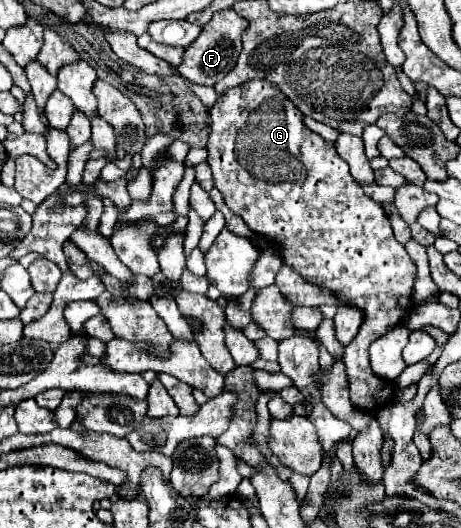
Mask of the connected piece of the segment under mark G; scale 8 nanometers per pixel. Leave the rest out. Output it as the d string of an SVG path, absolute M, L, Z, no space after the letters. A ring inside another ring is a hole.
M250 80L246 82L246 86L238 86L238 90L226 90L226 94L222 94L222 98L218 98L214 102L214 106L210 108L210 140L208 140L208 164L212 166L212 172L214 172L214 186L224 194L224 200L228 204L228 208L240 216L252 232L258 232L262 236L266 236L270 242L274 244L280 244L280 256L284 260L284 264L292 266L294 270L298 270L306 280L318 284L318 286L326 286L330 288L332 292L336 292L336 296L340 298L340 304L350 304L350 306L356 306L360 310L364 310L364 322L360 326L360 332L358 336L346 346L346 352L344 352L344 364L346 364L346 372L348 372L348 380L350 380L350 400L356 408L360 410L380 410L382 406L390 404L392 396L394 396L394 384L392 382L386 382L382 378L378 378L372 368L370 368L370 362L368 362L368 346L378 338L382 336L386 330L398 326L404 322L404 316L408 316L410 312L410 294L412 294L412 282L414 282L414 274L416 274L416 268L412 264L412 260L408 258L404 246L400 242L394 240L394 234L392 234L392 228L390 228L390 220L388 216L384 214L382 206L378 202L374 202L372 198L366 198L366 194L362 194L362 186L354 182L352 174L350 174L350 168L346 164L346 160L340 158L340 154L336 152L336 146L332 142L326 142L324 138L320 138L318 134L314 134L310 128L306 128L304 124L304 114L290 102L290 98L286 98L286 94L282 94L272 82L262 82L262 80Z

